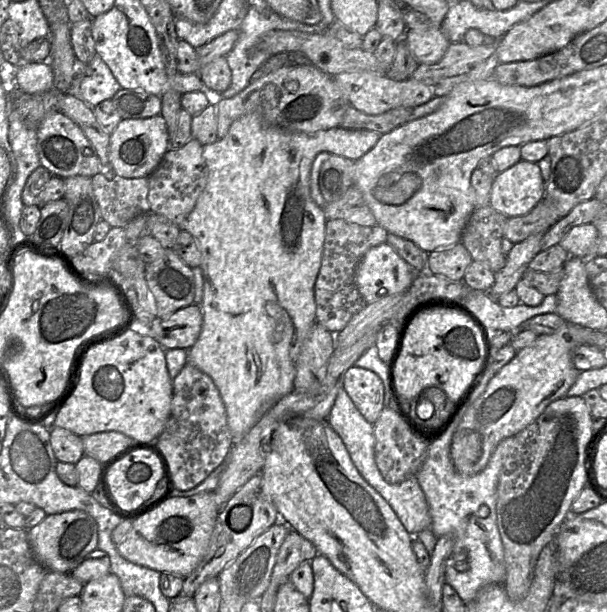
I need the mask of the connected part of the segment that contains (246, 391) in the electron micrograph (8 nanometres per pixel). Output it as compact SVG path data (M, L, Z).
M257 113L245 114L237 118L229 127L227 134L214 143L203 146L203 159L207 167L207 182L199 195L193 210L183 222L176 224L180 230L189 232L197 241L201 251L201 269L204 279L204 294L201 303L203 325L196 343L188 350L188 363L212 378L223 399L229 429L235 440L242 438L281 398L294 390L296 360L300 349L317 323L315 282L321 267L325 240L326 217L323 209L317 206L310 196L310 171L315 156L328 152L352 161L359 160L371 150L382 134L368 130L345 129L340 126L314 133L284 132L267 126Z

